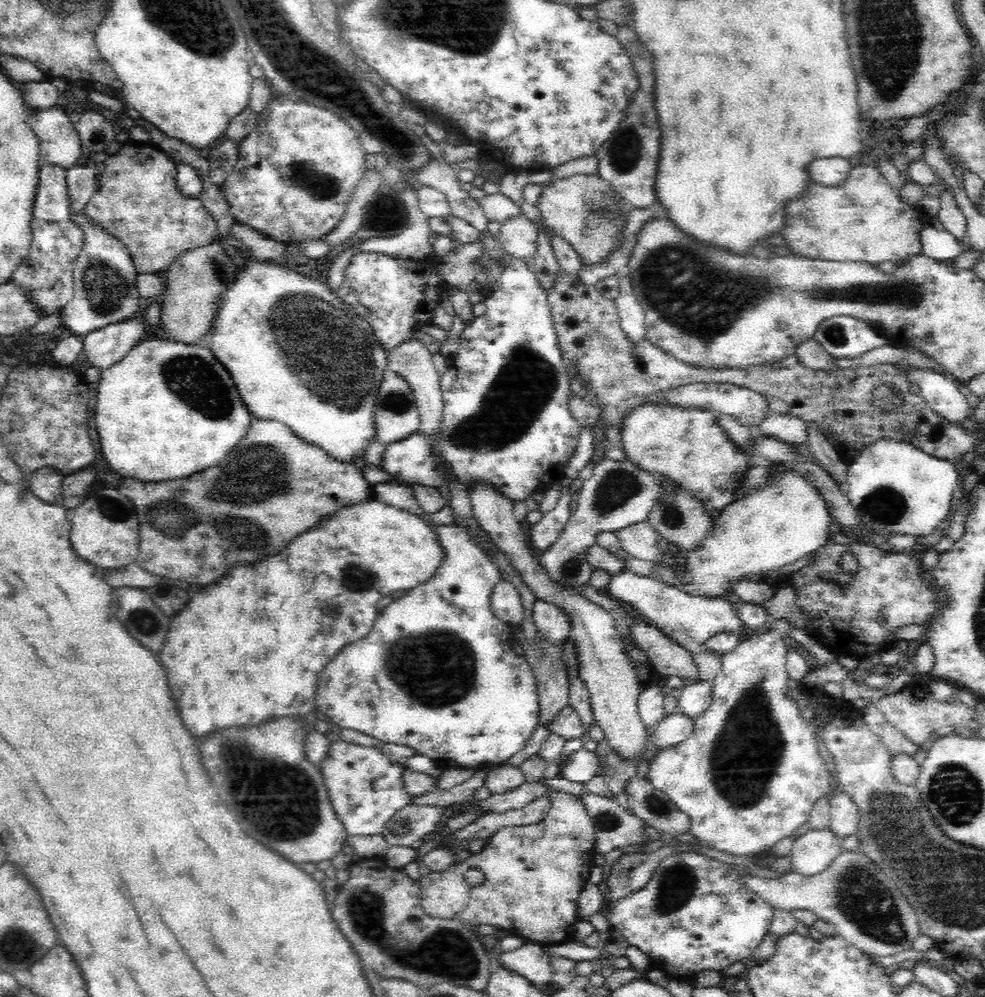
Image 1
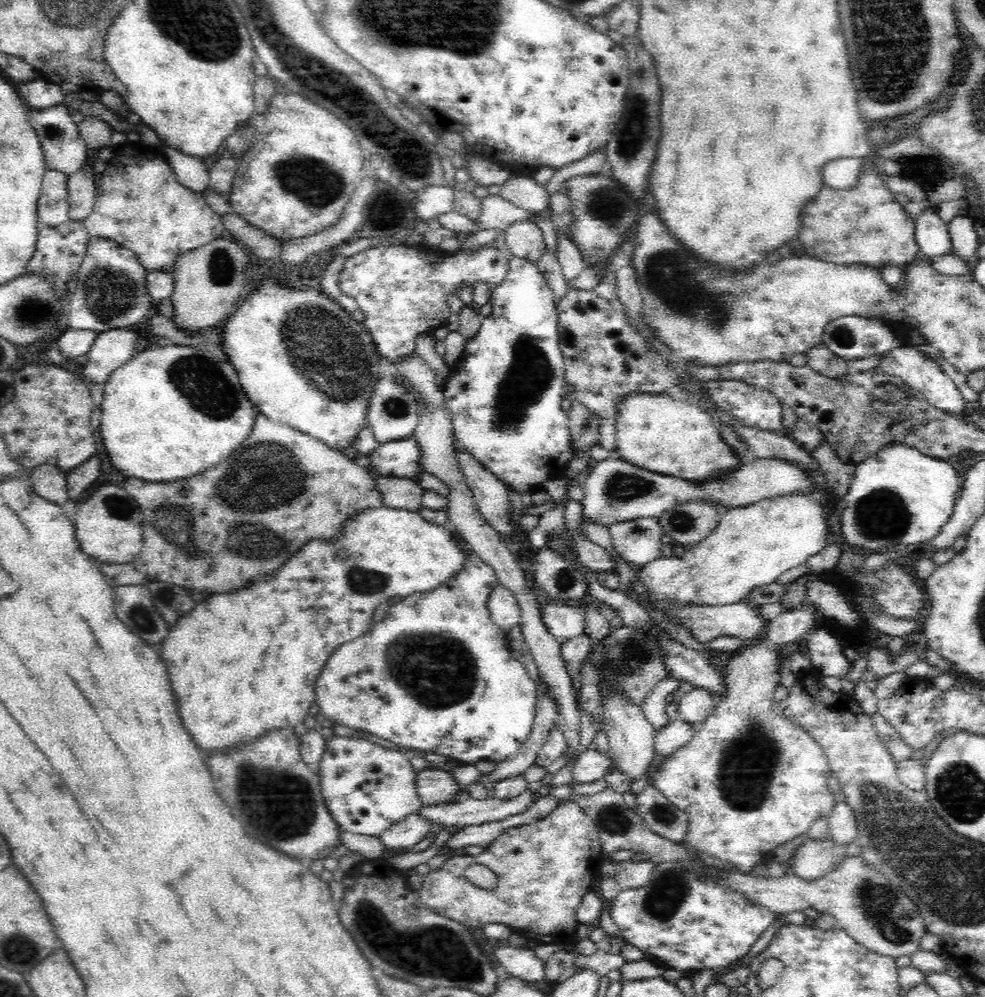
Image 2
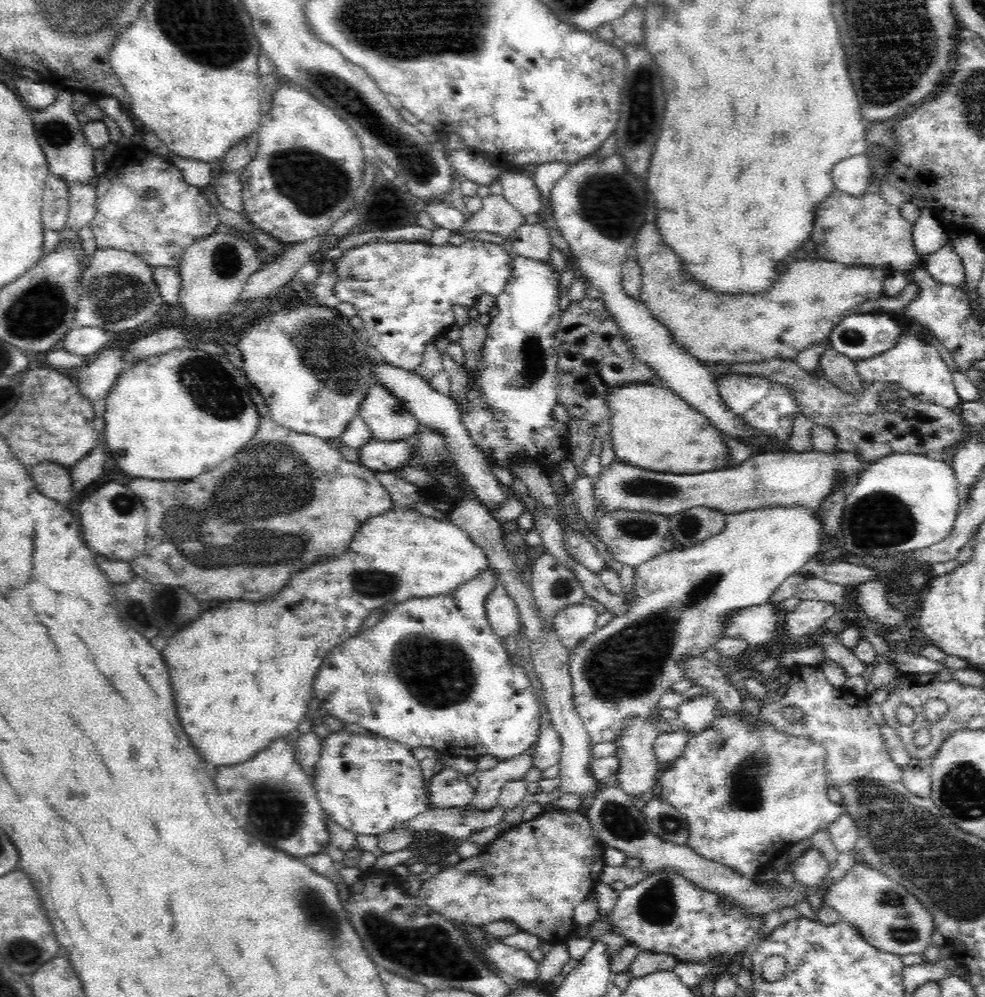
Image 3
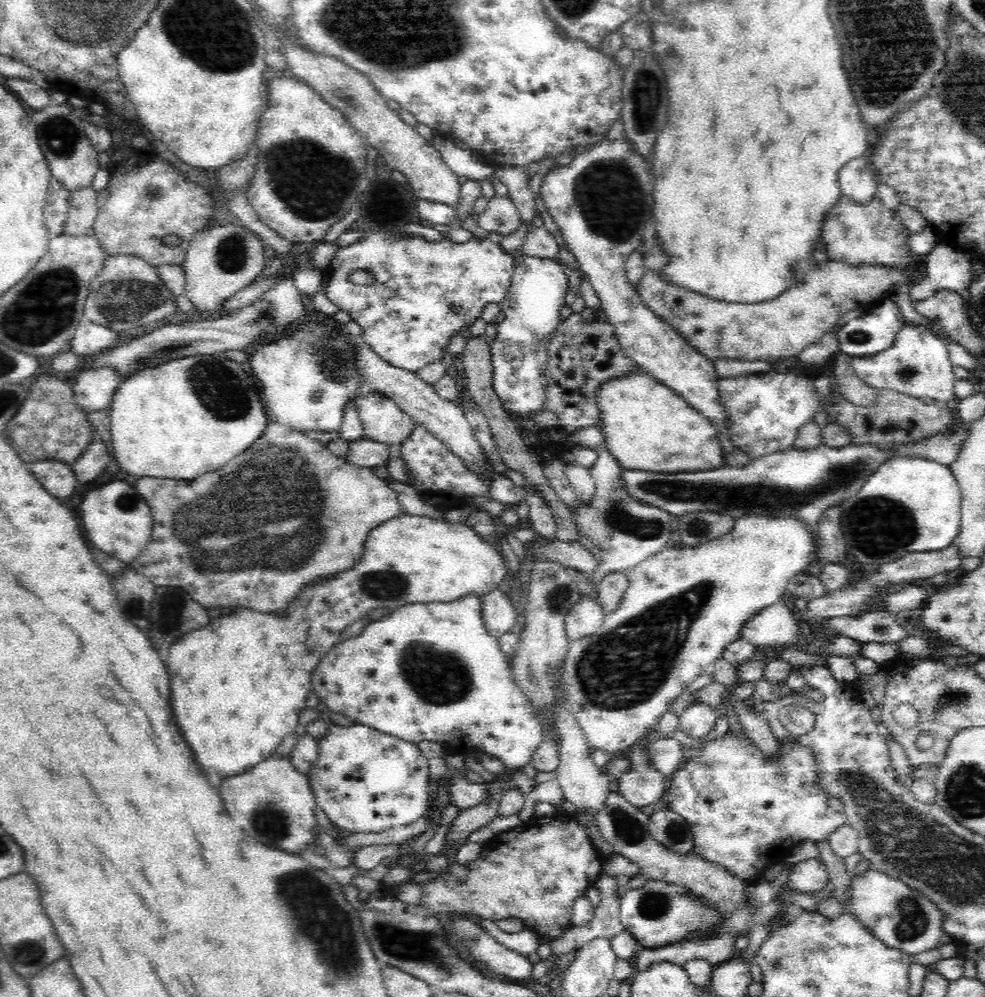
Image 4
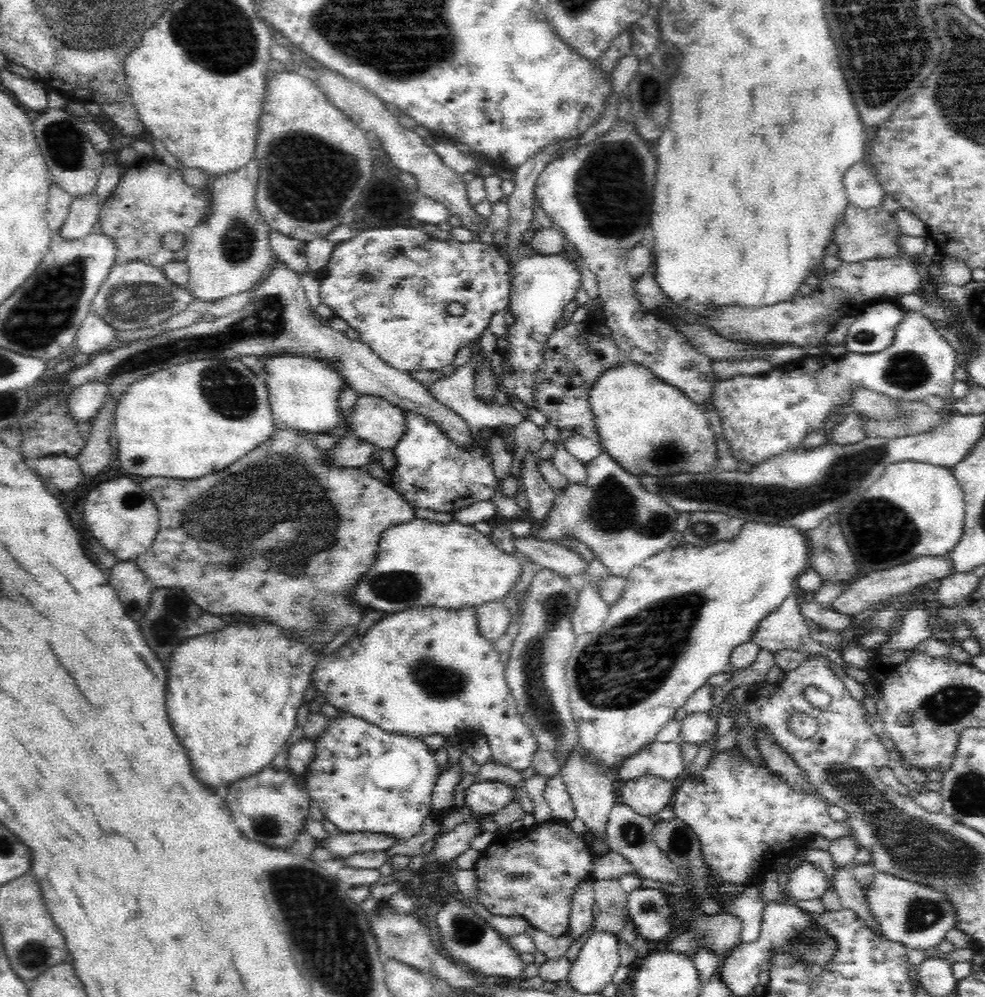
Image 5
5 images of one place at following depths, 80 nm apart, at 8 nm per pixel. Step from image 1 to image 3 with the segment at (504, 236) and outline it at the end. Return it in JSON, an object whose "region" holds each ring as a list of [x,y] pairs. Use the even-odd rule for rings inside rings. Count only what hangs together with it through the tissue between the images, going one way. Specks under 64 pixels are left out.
{"region":[[[524,224],[509,237],[516,254],[539,261],[549,261],[552,240],[546,225]]]}

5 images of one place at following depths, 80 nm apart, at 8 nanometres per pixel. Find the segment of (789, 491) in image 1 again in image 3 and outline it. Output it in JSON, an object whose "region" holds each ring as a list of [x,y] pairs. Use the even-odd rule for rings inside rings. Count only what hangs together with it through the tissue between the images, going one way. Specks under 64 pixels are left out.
{"region":[[[788,506],[782,508],[760,508],[760,510],[746,510],[746,512],[738,512],[736,514],[726,515],[726,524],[724,530],[720,530],[720,534],[712,536],[698,544],[684,547],[683,549],[672,549],[660,552],[658,556],[652,558],[648,562],[644,562],[635,567],[635,577],[633,582],[633,597],[627,598],[629,602],[628,610],[625,613],[615,614],[606,625],[587,636],[583,641],[580,641],[569,653],[569,673],[573,680],[573,695],[574,705],[576,705],[577,713],[585,724],[585,729],[590,735],[591,742],[595,745],[598,742],[616,742],[620,734],[624,734],[626,728],[626,720],[628,718],[641,718],[642,720],[653,719],[658,715],[659,703],[662,701],[664,694],[672,692],[672,686],[678,680],[686,679],[686,669],[684,669],[684,658],[692,658],[692,656],[702,656],[706,650],[714,648],[716,642],[720,638],[724,638],[724,620],[728,616],[732,616],[734,612],[748,608],[748,606],[758,606],[760,604],[768,604],[770,596],[778,590],[778,586],[794,573],[797,573],[800,568],[803,568],[810,560],[815,559],[820,552],[822,546],[823,528],[820,519],[816,512],[812,512],[809,508],[803,506]]]}

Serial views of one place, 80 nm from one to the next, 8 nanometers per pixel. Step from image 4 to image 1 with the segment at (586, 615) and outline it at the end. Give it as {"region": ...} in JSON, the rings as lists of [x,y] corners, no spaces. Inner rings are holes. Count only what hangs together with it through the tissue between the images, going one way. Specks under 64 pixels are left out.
{"region":[[[536,600],[532,611],[538,634],[543,638],[559,646],[568,639],[572,630],[572,619],[566,611],[555,604],[540,600]]]}

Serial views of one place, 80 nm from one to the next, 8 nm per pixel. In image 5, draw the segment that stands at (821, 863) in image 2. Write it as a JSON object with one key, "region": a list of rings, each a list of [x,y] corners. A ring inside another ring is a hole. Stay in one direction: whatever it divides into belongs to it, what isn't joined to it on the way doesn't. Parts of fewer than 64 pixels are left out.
{"region":[[[803,861],[788,873],[789,882],[786,892],[794,901],[820,899],[830,887],[830,883],[814,863]]]}

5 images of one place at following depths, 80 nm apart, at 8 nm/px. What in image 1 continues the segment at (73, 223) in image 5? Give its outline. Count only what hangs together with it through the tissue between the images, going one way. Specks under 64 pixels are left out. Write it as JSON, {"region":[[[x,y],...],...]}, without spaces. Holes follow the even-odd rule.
{"region":[[[86,156],[78,158],[74,168],[67,170],[67,187],[70,199],[70,214],[84,212],[86,204],[90,202],[97,190],[98,170],[86,164]]]}

